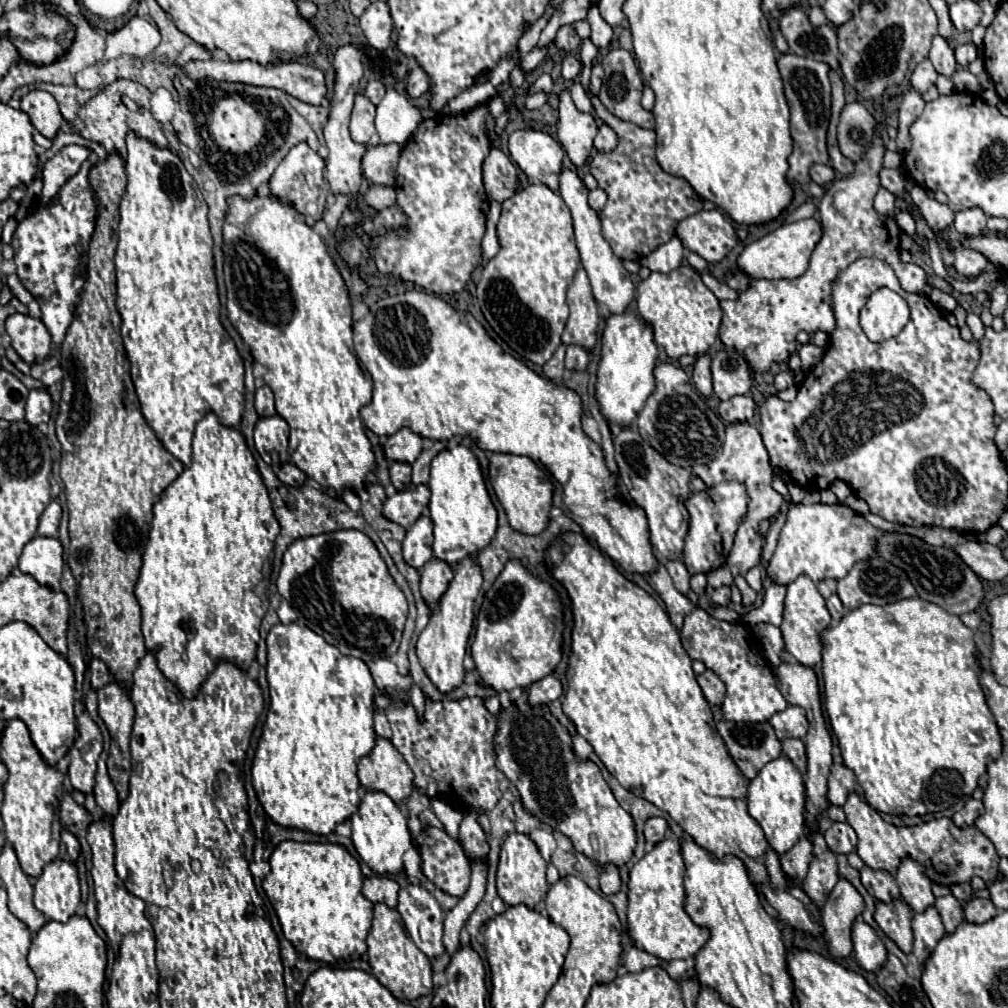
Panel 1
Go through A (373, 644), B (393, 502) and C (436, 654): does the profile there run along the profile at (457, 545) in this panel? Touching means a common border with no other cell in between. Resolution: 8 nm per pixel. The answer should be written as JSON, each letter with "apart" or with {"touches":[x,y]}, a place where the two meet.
{"A":"apart","B":{"touches":[429,496]},"C":{"touches":[463,558]}}

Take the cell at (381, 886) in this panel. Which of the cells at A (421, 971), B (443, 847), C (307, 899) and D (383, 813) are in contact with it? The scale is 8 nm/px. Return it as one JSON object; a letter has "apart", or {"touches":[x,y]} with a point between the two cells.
{"A":{"touches":[385,904]},"B":"apart","C":{"touches":[363,894]},"D":{"touches":[382,875]}}

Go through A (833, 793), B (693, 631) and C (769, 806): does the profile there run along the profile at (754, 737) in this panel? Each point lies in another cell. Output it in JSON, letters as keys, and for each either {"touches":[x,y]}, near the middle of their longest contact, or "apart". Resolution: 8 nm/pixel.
{"A":"apart","B":{"touches":[745,721]},"C":{"touches":[765,764]}}

